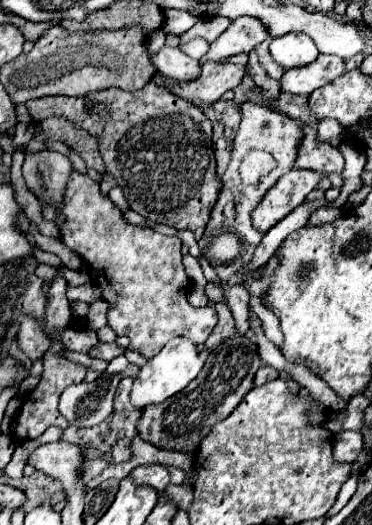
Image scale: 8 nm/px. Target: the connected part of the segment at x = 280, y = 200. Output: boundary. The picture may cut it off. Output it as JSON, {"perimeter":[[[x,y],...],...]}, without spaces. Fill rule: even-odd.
{"perimeter":[[[294,169],[278,179],[278,183],[268,191],[262,203],[252,211],[252,223],[260,231],[268,231],[278,221],[282,221],[292,209],[296,209],[304,197],[318,187],[322,173],[308,169]]]}

